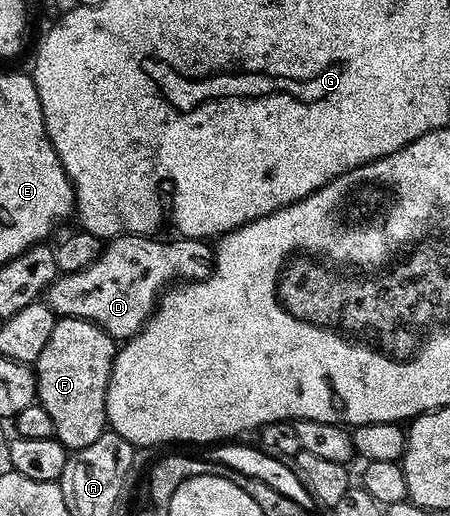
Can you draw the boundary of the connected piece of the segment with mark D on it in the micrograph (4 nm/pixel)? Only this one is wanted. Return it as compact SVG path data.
M120 234L102 245L102 252L91 265L73 273L64 272L55 277L47 287L45 303L54 310L56 317L81 318L101 326L116 342L126 342L143 331L151 313L155 311L159 297L176 282L204 280L215 268L215 249L205 240L159 241L155 236L132 236Z

